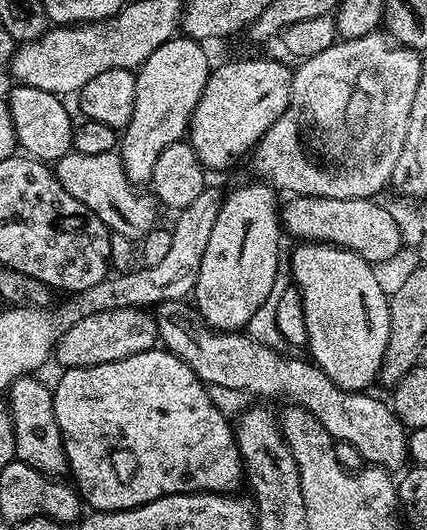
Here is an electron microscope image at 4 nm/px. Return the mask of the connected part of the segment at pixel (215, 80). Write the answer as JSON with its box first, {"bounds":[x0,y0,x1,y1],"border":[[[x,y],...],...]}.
{"bounds":[188,58,294,171],"border":[[[242,58],[239,62],[226,62],[223,66],[215,65],[210,71],[210,79],[200,96],[200,104],[196,104],[194,114],[190,118],[188,141],[190,147],[200,156],[207,171],[222,170],[230,166],[234,158],[242,158],[253,151],[262,137],[284,116],[284,108],[288,108],[288,100],[292,92],[294,70],[274,58]]]}

